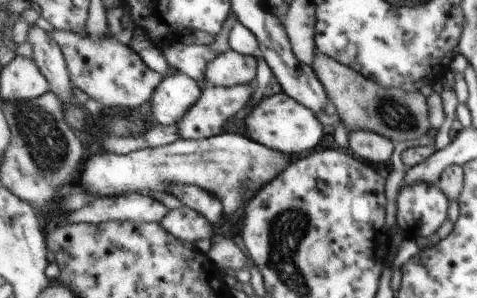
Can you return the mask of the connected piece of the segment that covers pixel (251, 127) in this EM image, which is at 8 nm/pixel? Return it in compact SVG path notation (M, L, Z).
M267 92L265 96L252 108L243 120L244 132L257 142L276 151L299 157L319 149L319 142L323 138L323 124L317 120L315 112L298 100L283 93Z

